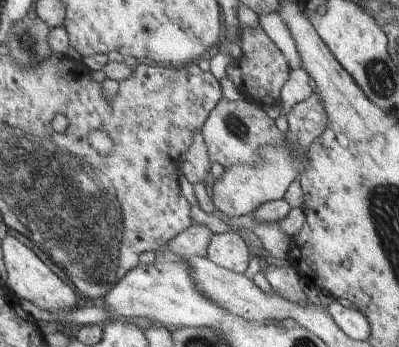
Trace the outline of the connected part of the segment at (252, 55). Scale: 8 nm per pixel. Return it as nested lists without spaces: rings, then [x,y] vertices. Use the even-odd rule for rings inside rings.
[[[260,25],[256,28],[240,26],[237,40],[243,56],[228,66],[227,78],[234,82],[244,98],[253,105],[258,105],[263,109],[277,106],[281,100],[282,87],[284,82],[288,82],[288,72],[290,72],[286,58],[282,56],[276,43],[264,34]]]

